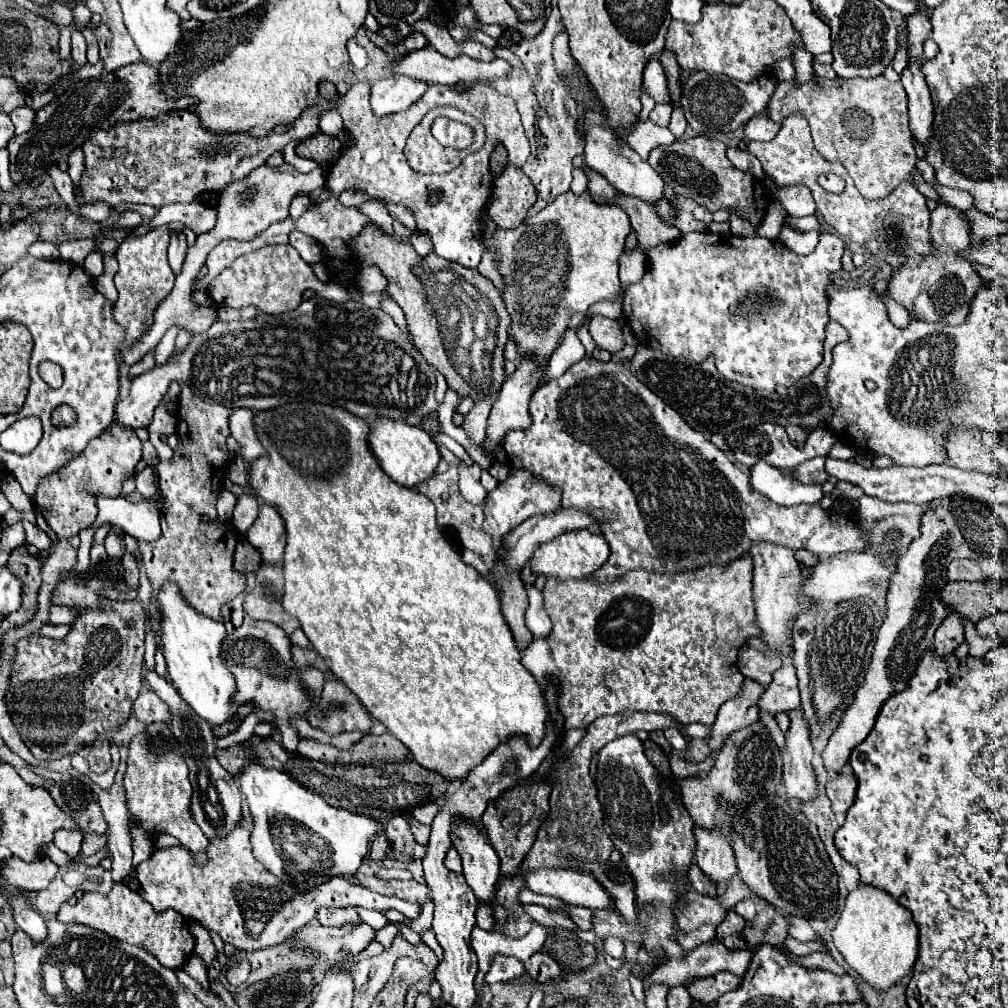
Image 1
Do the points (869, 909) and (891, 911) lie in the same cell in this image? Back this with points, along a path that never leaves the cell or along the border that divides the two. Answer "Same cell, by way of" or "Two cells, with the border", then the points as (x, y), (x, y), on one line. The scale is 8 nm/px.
Same cell, by way of (879, 916)

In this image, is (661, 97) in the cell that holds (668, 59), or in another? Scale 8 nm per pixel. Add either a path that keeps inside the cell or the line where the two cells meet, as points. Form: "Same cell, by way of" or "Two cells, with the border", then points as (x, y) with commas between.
Two cells, with the border (658, 57), (665, 71), (671, 102)

